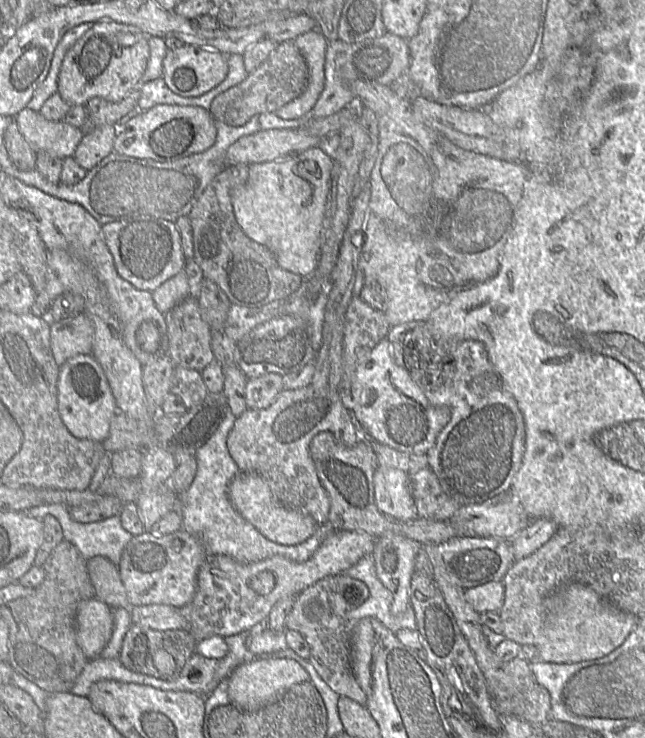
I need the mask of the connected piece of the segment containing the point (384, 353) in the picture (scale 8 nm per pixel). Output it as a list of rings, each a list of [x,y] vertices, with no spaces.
[[[383,339],[375,346],[357,367],[351,386],[351,396],[353,400],[352,417],[358,428],[360,425],[367,435],[379,443],[415,455],[426,455],[451,417],[447,407],[432,406],[422,387],[411,379],[405,369],[394,362],[392,347],[387,339]]]

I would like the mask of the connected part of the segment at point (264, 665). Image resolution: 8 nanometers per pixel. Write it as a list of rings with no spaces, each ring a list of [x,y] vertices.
[[[257,658],[239,665],[228,678],[228,696],[237,708],[254,712],[279,700],[292,686],[309,681],[309,674],[296,660]]]

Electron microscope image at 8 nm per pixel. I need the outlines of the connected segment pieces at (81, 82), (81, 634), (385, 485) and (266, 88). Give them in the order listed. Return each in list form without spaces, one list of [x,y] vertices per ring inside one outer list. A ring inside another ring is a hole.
[[[98,21],[67,51],[58,75],[58,92],[71,106],[86,105],[94,98],[122,101],[141,84],[150,49],[148,37],[139,28],[114,21]]]
[[[92,597],[83,601],[76,615],[76,641],[88,660],[100,657],[114,628],[113,608]]]
[[[378,467],[374,475],[374,493],[377,507],[383,514],[401,521],[418,518],[407,472]]]
[[[293,41],[277,44],[270,56],[240,84],[229,88],[214,98],[210,113],[215,120],[239,127],[253,116],[276,112],[285,104],[299,97],[308,84],[308,68]]]

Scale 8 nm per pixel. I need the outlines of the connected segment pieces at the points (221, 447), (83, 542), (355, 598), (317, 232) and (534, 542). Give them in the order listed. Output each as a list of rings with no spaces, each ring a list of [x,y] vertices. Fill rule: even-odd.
[[[228,411],[211,438],[196,452],[197,471],[189,489],[180,497],[179,512],[183,518],[183,530],[197,536],[205,546],[208,555],[226,555],[241,563],[255,563],[273,556],[282,556],[294,562],[307,561],[320,547],[324,539],[334,530],[328,522],[318,526],[316,533],[297,545],[283,545],[262,535],[233,507],[228,497],[228,487],[240,472],[231,457],[227,439],[236,421]]]
[[[62,504],[40,505],[30,508],[26,513],[42,520],[47,515],[56,517],[61,524],[64,539],[72,543],[86,560],[95,556],[104,556],[118,567],[125,547],[133,538],[133,535],[123,528],[120,515],[98,522],[80,523],[71,517],[70,508]]]
[[[346,573],[325,577],[304,589],[295,597],[295,603],[286,620],[286,629],[299,632],[310,647],[308,661],[319,676],[339,696],[345,696],[362,706],[367,696],[356,680],[351,663],[351,634],[347,614],[361,606],[370,596],[367,585]]]
[[[319,147],[282,159],[249,165],[245,184],[231,192],[236,220],[253,241],[266,246],[282,269],[310,277],[321,253],[321,230],[330,188],[331,159]]]
[[[539,518],[510,540],[514,560],[522,560],[548,542],[559,530],[551,519]]]

